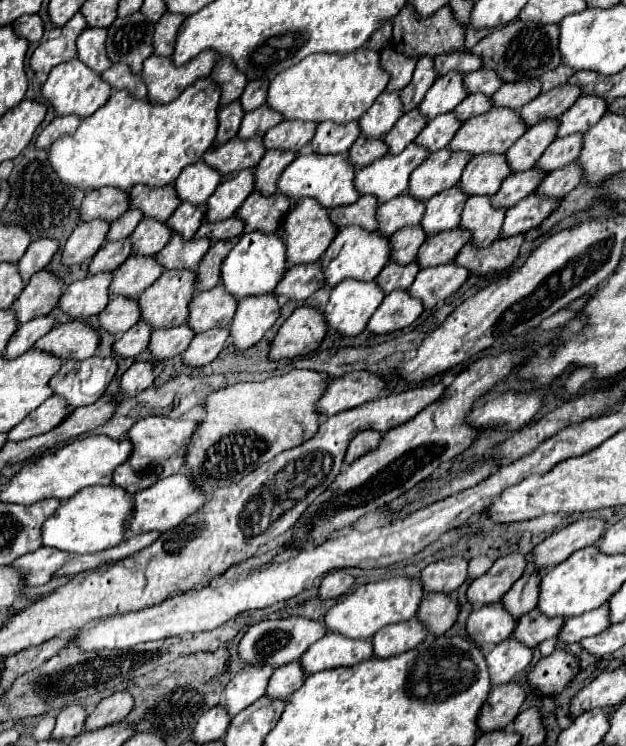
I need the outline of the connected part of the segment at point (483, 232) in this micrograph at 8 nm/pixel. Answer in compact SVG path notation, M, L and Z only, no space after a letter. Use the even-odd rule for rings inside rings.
M471 196L465 202L459 228L471 232L473 246L487 248L499 236L503 216L505 216L505 210L491 208L489 196ZM491 222L493 222L493 230L491 230Z

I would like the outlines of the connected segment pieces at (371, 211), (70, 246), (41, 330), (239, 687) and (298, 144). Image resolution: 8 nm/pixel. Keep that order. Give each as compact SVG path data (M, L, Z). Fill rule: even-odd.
M361 196L351 206L333 208L329 212L329 220L337 228L359 226L359 228L363 228L367 232L373 232L377 228L377 222L375 222L375 210L377 210L377 206L379 204L377 204L377 200L373 196Z
M91 220L91 222L79 224L63 246L61 264L73 266L73 264L81 264L81 262L93 258L93 254L105 242L107 230L109 230L109 224L103 220Z
M41 316L41 318L33 318L29 322L25 322L23 326L19 326L15 330L15 334L11 336L11 342L5 348L3 358L5 360L15 360L19 358L23 352L27 352L41 336L45 336L51 328L53 328L53 318L51 316Z
M271 666L243 668L223 690L221 706L227 710L227 714L235 718L235 714L239 714L257 698L261 698L265 694L271 674L273 674Z
M283 120L281 124L273 126L267 130L263 136L263 146L265 150L285 150L285 152L301 152L305 144L313 138L313 122L287 122Z

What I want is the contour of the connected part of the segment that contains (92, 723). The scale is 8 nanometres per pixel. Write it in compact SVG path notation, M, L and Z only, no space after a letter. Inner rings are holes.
M115 692L113 696L103 698L95 710L87 716L85 728L87 730L99 730L103 726L111 726L115 722L121 722L129 710L133 708L133 698L129 692Z

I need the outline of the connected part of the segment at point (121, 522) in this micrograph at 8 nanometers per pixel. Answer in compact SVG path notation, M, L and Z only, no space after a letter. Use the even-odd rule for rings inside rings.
M91 486L67 498L59 510L43 524L43 544L75 554L95 554L119 546L129 536L127 522L131 522L131 496L119 486Z

